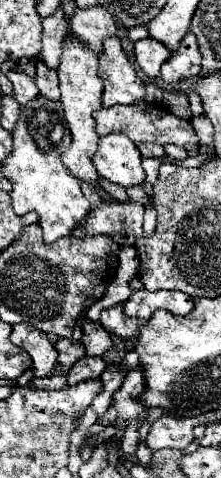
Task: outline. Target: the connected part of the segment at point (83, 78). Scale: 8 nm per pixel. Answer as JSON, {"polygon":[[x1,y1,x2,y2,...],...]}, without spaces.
{"polygon":[[74,37,66,39,62,61,58,67,58,77,60,77,64,119,72,133,72,145,68,151,62,153,62,163,68,167,70,175,74,175,78,181,92,185,94,191,102,193,100,175,96,173,96,169,92,165,92,157,96,155,98,143,100,143,100,135,96,133,96,127,94,127,94,111,102,109,100,101,102,101,102,89,104,89,104,83,98,77,98,57,92,51,86,51,78,39,74,39]]}

